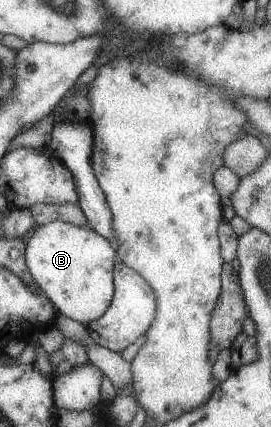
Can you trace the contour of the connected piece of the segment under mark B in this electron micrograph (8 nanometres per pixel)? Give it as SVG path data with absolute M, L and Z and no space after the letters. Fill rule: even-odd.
M64 221L34 227L26 237L25 261L34 284L57 308L58 315L87 326L99 319L112 301L113 250L99 234Z

